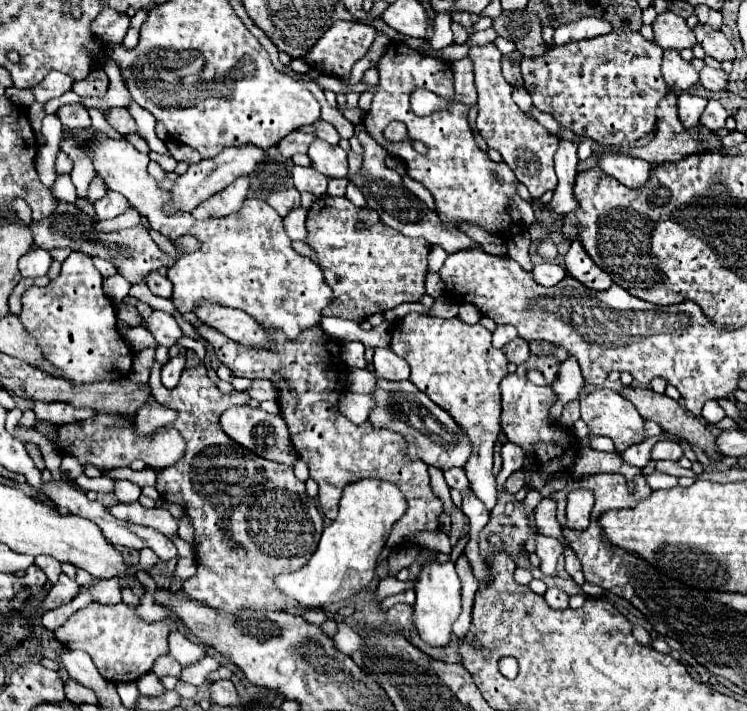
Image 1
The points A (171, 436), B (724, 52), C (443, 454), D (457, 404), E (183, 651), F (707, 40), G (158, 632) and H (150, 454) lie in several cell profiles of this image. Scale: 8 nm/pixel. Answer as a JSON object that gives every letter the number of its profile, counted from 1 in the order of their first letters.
{"A":1,"B":2,"C":3,"D":4,"E":5,"F":2,"G":6,"H":1}

